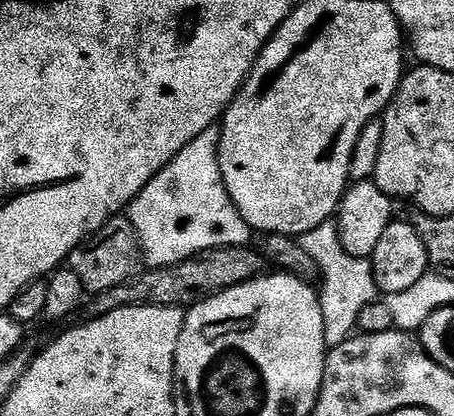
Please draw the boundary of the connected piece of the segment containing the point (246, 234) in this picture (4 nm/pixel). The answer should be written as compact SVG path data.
M220 127L206 129L170 165L163 167L146 186L136 194L136 198L126 208L126 218L132 222L140 238L140 250L144 252L144 262L149 268L172 267L204 251L219 247L247 247L253 241L254 232L248 222L238 213L226 185L222 181L220 168Z

